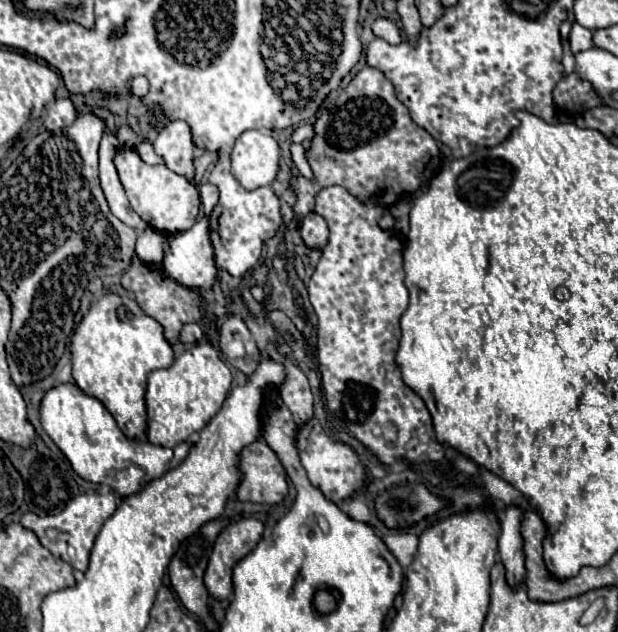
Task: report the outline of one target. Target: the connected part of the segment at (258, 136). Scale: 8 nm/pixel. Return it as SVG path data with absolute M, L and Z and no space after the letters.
M245 131L231 153L231 171L245 189L271 185L279 171L279 145L261 131Z

